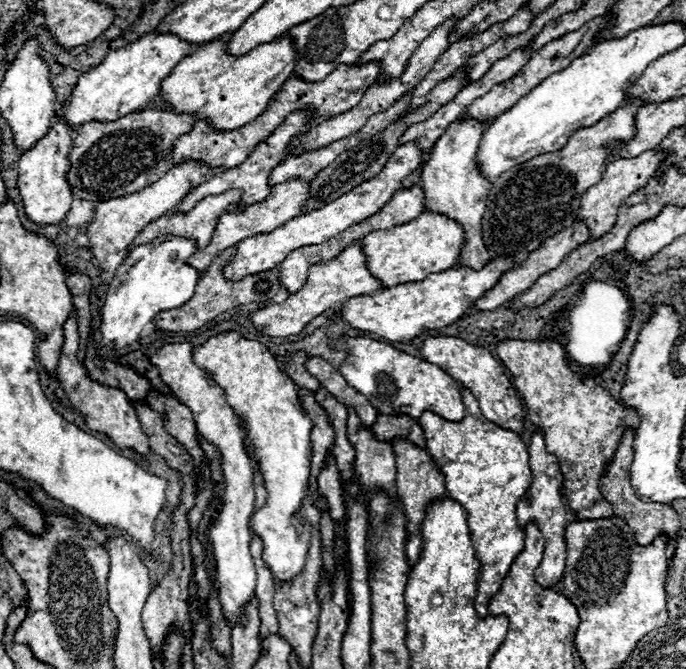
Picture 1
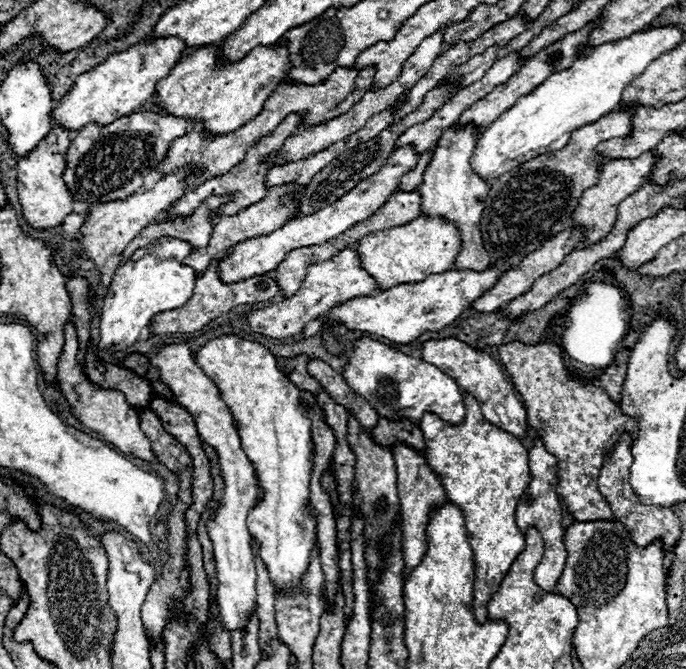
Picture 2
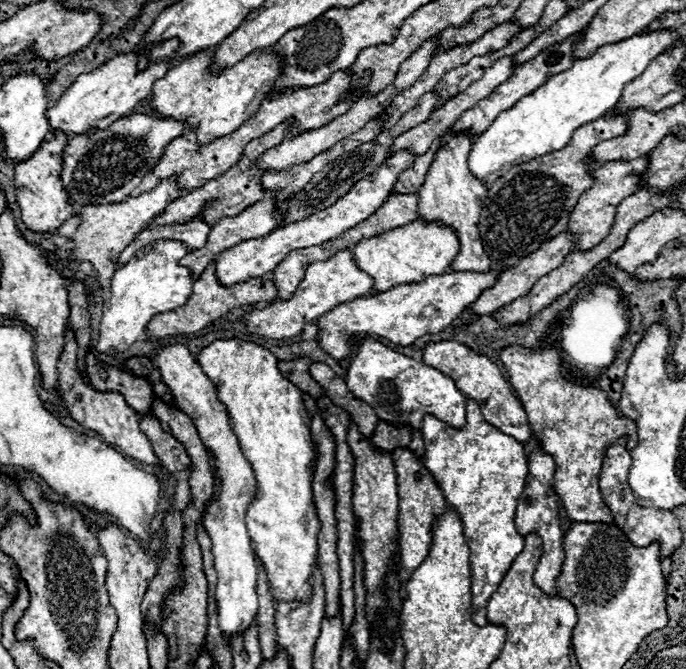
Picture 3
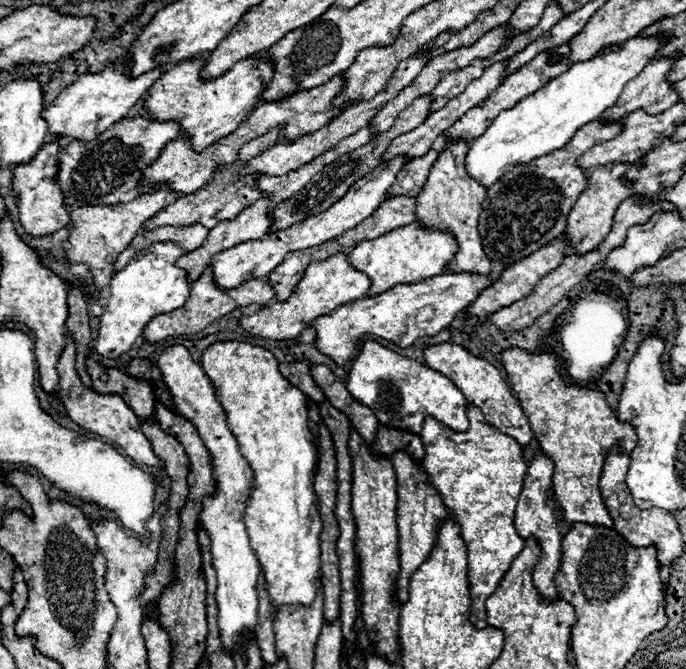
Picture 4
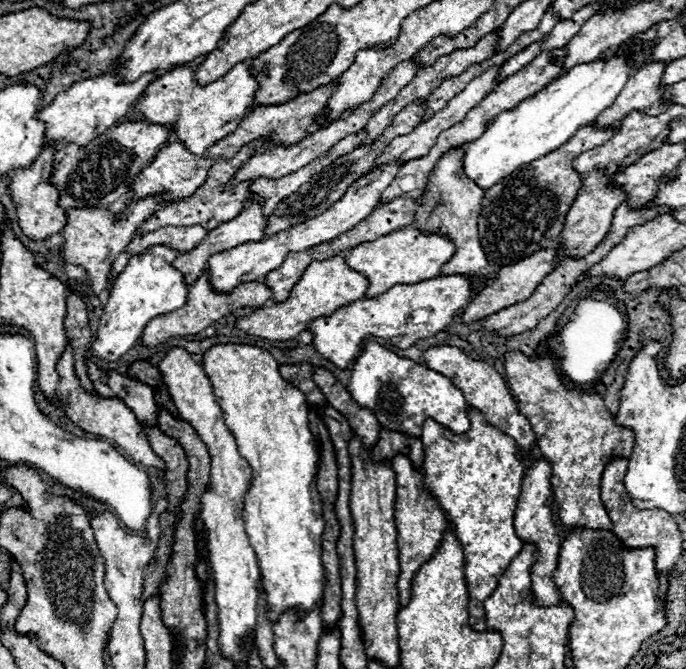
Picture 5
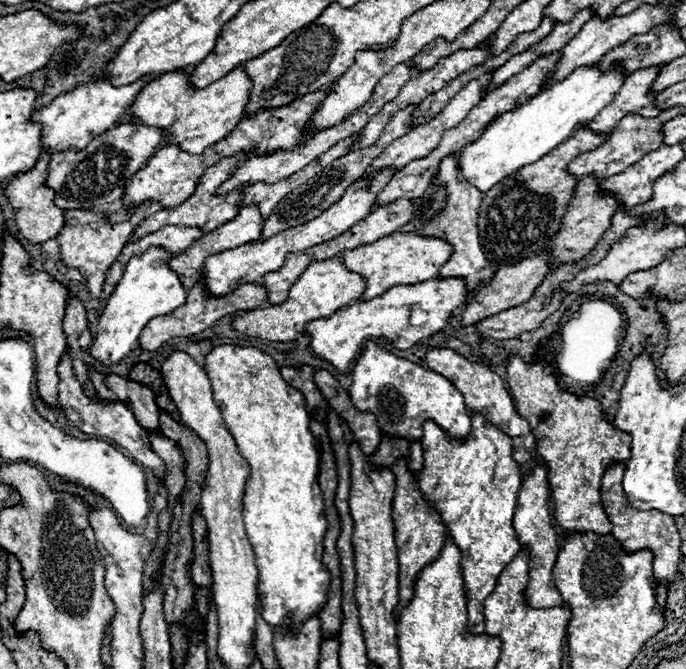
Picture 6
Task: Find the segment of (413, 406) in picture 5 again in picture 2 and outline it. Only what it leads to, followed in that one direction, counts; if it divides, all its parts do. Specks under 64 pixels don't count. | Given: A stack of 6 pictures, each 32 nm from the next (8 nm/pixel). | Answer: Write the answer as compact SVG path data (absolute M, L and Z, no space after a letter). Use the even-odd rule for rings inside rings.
M370 338L352 340L350 346L352 346L352 354L342 370L342 376L346 384L356 394L364 396L380 416L410 418L412 422L420 424L422 414L432 412L450 424L460 424L464 420L466 408L464 408L462 390L456 384L456 380L448 378L440 368L424 360L406 356Z

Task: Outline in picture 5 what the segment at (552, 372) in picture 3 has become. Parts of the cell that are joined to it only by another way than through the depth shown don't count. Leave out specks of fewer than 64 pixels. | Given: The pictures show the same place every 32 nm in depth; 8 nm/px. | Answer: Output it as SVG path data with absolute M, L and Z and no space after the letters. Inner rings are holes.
M514 350L504 354L504 368L506 368L506 382L510 386L512 396L518 402L520 412L530 420L532 432L538 436L536 444L546 460L552 464L552 492L558 504L558 518L564 526L576 528L594 528L594 530L612 530L612 520L600 500L600 478L604 472L604 466L610 456L630 456L634 446L634 432L630 428L624 428L616 424L614 416L604 406L604 400L600 394L592 394L586 390L568 390L558 376L556 360L542 356L542 358L528 358L526 354Z

